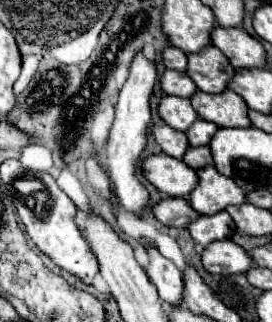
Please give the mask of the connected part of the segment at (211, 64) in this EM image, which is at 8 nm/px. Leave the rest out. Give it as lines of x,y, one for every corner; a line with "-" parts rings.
203,46
203,50
187,54
187,76
201,92
223,92
233,74
235,68
215,46

